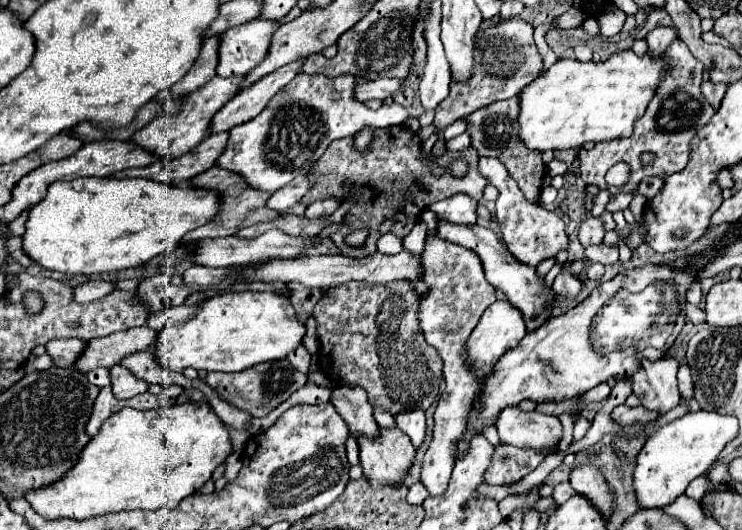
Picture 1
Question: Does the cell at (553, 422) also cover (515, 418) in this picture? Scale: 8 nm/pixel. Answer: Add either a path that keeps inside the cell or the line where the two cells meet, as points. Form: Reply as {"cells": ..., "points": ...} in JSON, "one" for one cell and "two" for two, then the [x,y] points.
{"cells":"one","points":[[549,420]]}

